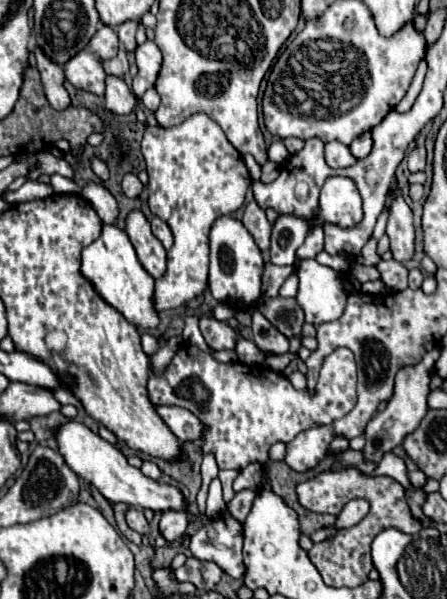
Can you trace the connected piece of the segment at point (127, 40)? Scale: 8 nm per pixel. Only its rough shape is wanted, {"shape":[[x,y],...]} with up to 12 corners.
{"shape":[[141,20],[117,26],[119,40],[129,52],[137,48],[135,32]]}

